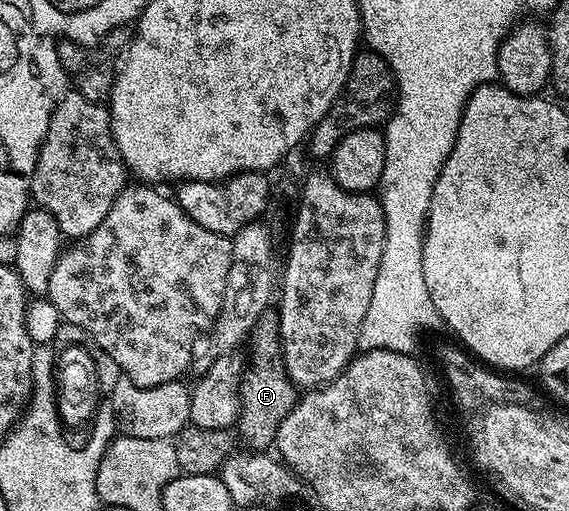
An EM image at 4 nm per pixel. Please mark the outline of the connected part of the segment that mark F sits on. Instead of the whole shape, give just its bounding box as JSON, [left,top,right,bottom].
[236,315,300,451]

